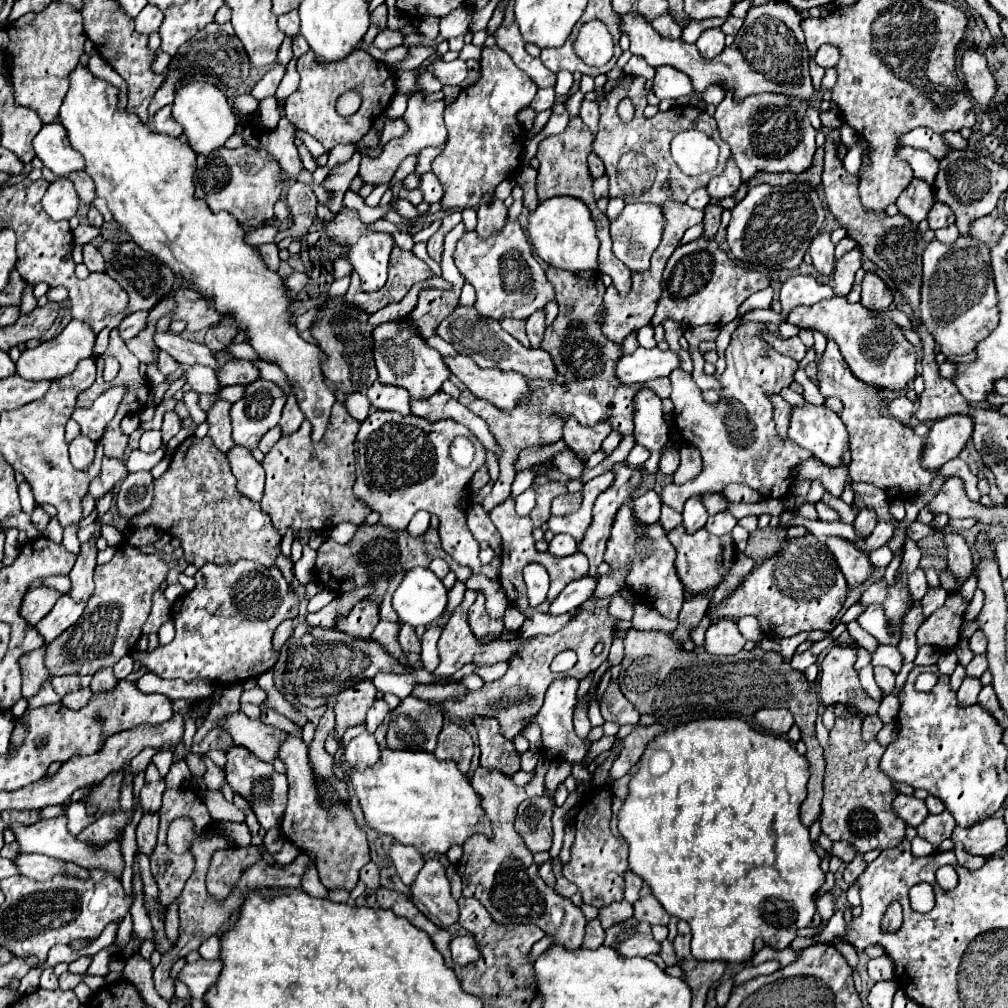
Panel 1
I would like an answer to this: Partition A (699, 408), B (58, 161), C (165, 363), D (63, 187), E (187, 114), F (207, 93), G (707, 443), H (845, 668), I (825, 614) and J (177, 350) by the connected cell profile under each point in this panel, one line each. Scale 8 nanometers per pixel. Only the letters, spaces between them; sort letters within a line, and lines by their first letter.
A G
B
C
D
E F
H
I
J

